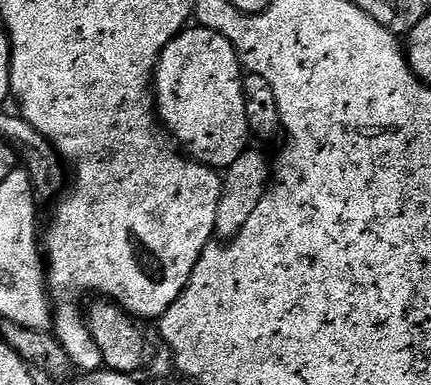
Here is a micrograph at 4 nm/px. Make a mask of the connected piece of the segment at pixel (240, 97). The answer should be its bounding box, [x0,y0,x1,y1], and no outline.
[154,25,249,169]

